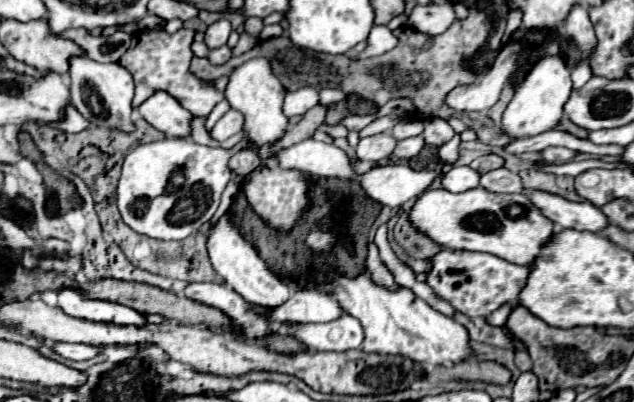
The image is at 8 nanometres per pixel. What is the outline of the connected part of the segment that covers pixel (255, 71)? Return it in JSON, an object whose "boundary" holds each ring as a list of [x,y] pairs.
{"boundary":[[[250,58],[242,66],[238,66],[230,74],[230,82],[226,86],[226,100],[234,110],[240,110],[246,118],[244,132],[258,146],[264,142],[274,142],[284,136],[288,126],[288,118],[282,114],[282,102],[286,96],[286,88],[274,74],[270,62],[266,58]]]}

